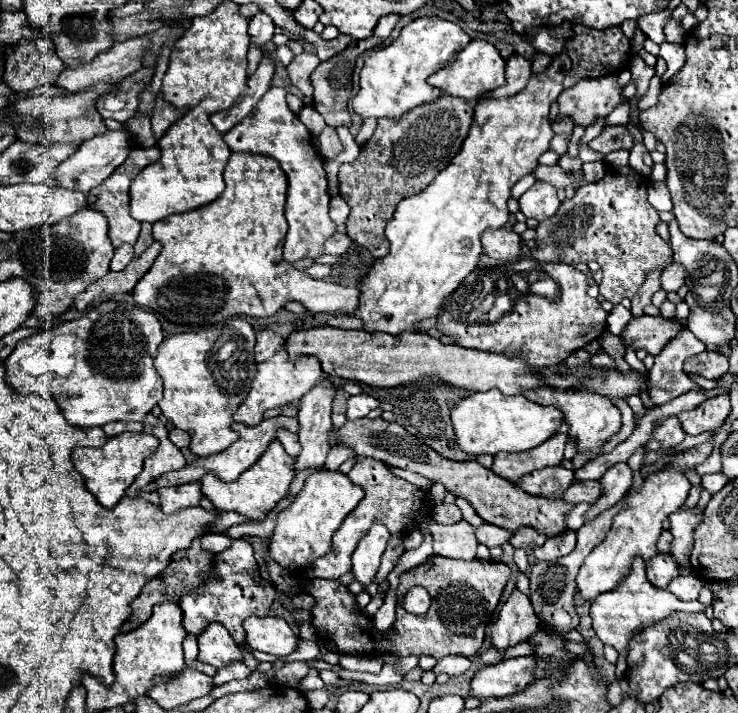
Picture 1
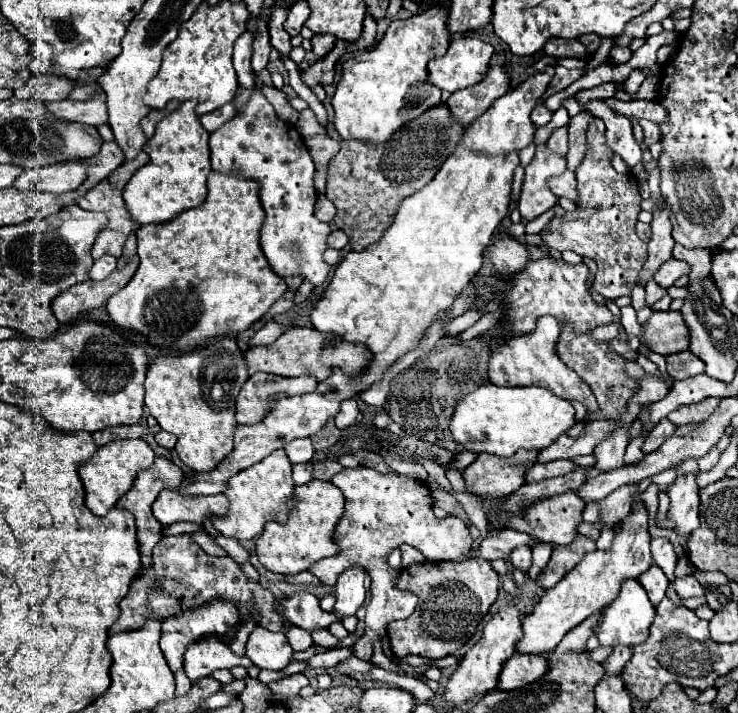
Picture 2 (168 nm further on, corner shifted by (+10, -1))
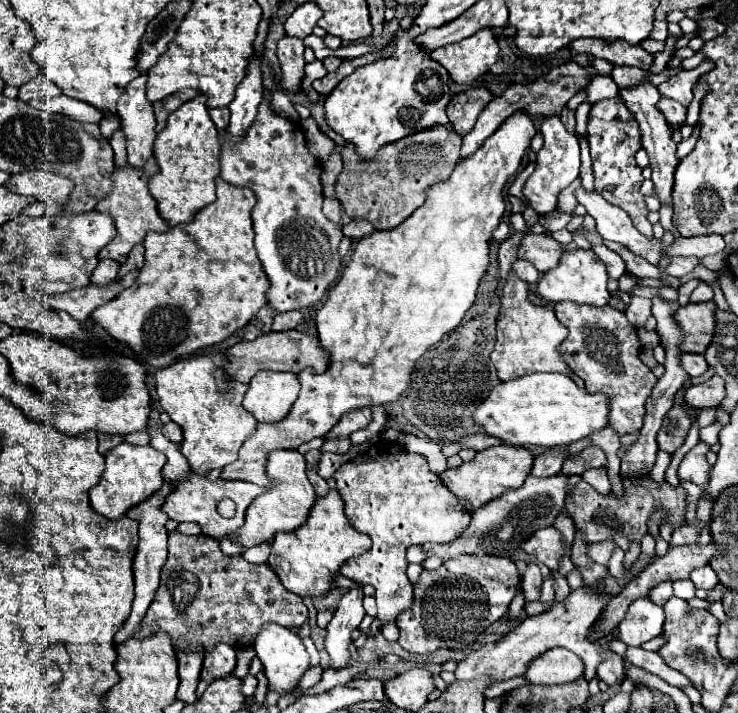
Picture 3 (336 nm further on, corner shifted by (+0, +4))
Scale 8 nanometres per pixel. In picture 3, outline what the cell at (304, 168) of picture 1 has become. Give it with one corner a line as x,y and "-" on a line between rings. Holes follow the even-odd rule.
265,90
257,118
243,140
233,142
225,130
219,132
219,162
223,180
235,186
247,186
257,196
253,230
259,260
271,280
267,300
277,312
287,312
317,304
337,280
341,268
337,246
343,232
339,224
321,212
321,162
309,152
301,126
273,110
271,94
271,90

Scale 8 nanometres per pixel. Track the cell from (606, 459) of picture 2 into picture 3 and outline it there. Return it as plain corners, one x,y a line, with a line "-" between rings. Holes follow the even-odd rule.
563,302
555,306
555,314
559,322
563,322
569,328
569,336
563,342
563,356
567,356
567,362
571,364
571,370
583,378
587,392
601,392
609,400
609,422
607,426
617,432
617,436
633,434
641,430
643,426
643,416
645,416
645,400
651,394
651,388
655,386
657,378
653,372
639,360
641,344
637,338
635,328
627,322
625,314
613,306
607,308
587,308
587,306
577,306
571,302

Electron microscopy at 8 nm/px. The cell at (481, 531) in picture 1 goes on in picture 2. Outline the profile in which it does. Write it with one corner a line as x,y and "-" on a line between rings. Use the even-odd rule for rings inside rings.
515,529
489,531
489,535
481,541
481,547
479,547
477,557
487,559
487,561
509,559
509,553
515,547
521,547
521,545
529,545
531,547
535,543
539,543
535,537
531,537
527,533
521,533
521,531
515,531

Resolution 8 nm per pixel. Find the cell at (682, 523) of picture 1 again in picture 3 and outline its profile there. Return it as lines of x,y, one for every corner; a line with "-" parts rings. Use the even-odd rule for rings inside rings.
699,442
693,450
689,450
685,454
685,458
679,464
679,480
689,480
693,484
697,484
703,490
703,498
707,498
707,482
709,482
709,474
711,474
711,466
705,460
707,454
707,446
703,442

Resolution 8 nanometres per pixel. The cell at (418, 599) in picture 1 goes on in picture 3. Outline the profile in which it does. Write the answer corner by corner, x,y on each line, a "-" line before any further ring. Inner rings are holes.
393,442
373,444
363,456
341,464
333,478
345,500
345,516
349,516
351,526
373,540
373,548
347,560
339,568
339,574
375,586
377,620
385,626
395,622
399,612
411,610
415,602
413,584
407,578
405,550
413,544
449,544
457,540
469,526
471,514
463,510
449,514
447,508
457,504
457,496
427,468
427,460
421,454
411,454

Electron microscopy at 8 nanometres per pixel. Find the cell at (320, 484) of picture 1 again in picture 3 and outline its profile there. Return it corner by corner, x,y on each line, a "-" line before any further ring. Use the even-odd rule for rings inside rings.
331,488
325,496
317,496
307,522
295,528
295,532
279,532
271,544
269,566
281,578
281,584
289,590
305,596
321,596
331,590
331,580
339,576
339,568
345,560
359,556
371,548
371,538
359,534
349,524
343,512
343,498
341,494

